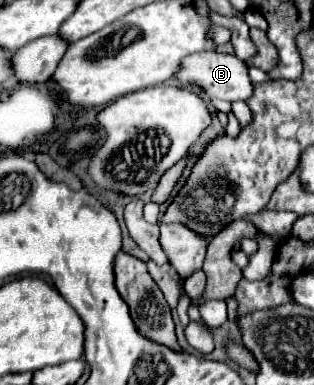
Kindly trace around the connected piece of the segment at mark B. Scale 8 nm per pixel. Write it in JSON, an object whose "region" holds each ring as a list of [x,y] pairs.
{"region":[[[198,52],[192,56],[184,58],[184,64],[180,66],[180,72],[176,72],[176,80],[182,88],[200,88],[206,96],[210,98],[220,98],[220,100],[248,100],[252,94],[252,82],[248,78],[248,66],[238,60],[234,54],[226,52]]]}

